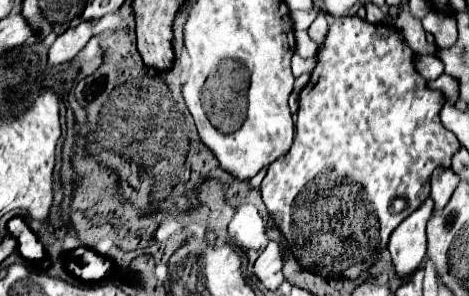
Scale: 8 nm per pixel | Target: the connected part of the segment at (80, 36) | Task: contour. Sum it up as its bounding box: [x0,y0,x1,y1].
[47,23,91,69]

